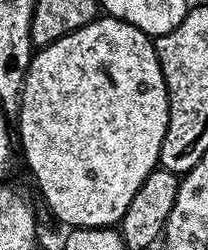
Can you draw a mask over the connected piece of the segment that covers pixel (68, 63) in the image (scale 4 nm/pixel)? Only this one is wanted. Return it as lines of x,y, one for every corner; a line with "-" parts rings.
98,17
83,25
83,29
75,29
75,33
67,33
67,37
59,37
51,45
40,48
29,62
25,84
21,90
19,116
21,115
21,139
19,135
19,151
25,154
25,163
49,206
49,211
61,223
66,223
66,228
96,227
109,229
120,224
123,213
127,213
127,205
131,205
131,197
143,185
147,173
154,171
159,166
163,152
161,146
167,133
169,124
169,94
167,85
163,81
163,69
159,69
159,57
154,40
147,33
135,29
122,19
112,17

